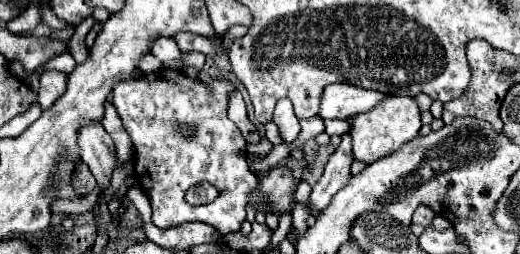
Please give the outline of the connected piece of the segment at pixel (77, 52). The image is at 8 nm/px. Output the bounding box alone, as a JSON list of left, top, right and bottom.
[70,17,96,63]

